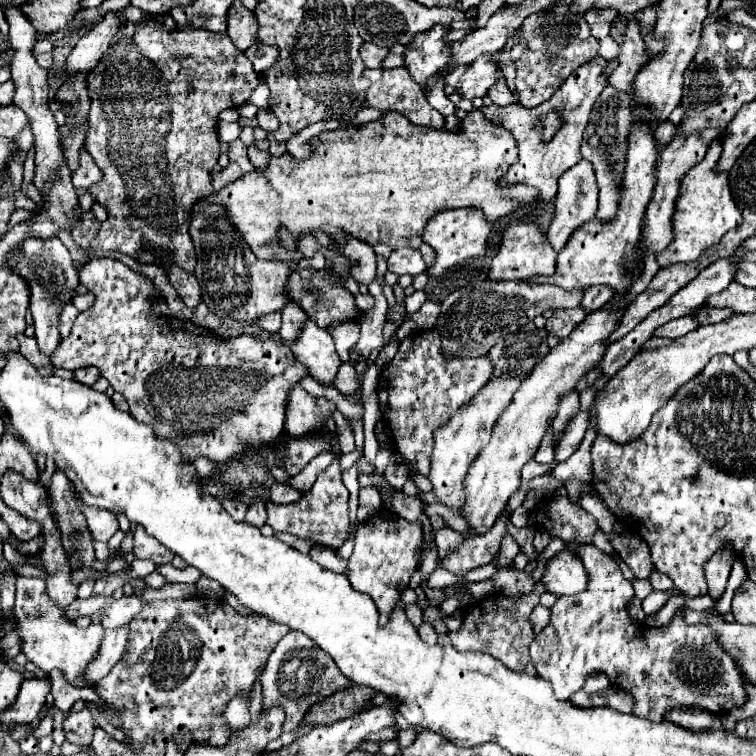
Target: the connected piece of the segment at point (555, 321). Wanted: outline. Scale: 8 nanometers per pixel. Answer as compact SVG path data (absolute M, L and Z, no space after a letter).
M578 306L572 310L554 310L554 316L546 322L546 332L556 336L558 340L564 340L570 336L570 332L580 326L580 322L586 318L586 312Z

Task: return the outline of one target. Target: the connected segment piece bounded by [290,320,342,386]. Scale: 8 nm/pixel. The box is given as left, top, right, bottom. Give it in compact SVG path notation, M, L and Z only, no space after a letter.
M306 320L300 338L290 348L296 352L296 360L308 368L308 374L316 382L322 386L336 384L336 374L342 362L336 354L332 336L324 328L318 328L312 320Z

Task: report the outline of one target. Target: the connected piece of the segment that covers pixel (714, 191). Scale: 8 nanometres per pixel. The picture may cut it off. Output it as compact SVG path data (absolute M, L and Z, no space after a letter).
M714 140L706 158L684 176L684 180L680 184L680 196L676 200L676 212L672 216L674 240L668 244L668 248L656 252L656 262L660 264L660 268L668 268L668 264L698 260L708 248L718 244L720 238L728 230L732 230L740 224L742 216L732 200L730 186L728 186L728 174L714 172L718 158L720 158L720 144L718 144L718 140Z

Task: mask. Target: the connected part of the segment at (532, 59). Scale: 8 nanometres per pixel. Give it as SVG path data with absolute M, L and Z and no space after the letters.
M588 38L588 40L570 40L570 44L556 56L544 56L542 52L524 52L520 56L520 60L514 62L516 66L516 92L518 92L518 100L522 106L526 108L534 108L534 106L540 106L542 102L546 102L548 98L552 98L552 94L562 86L562 82L578 68L582 66L584 62L592 60L596 54L598 54L598 40L596 38Z

